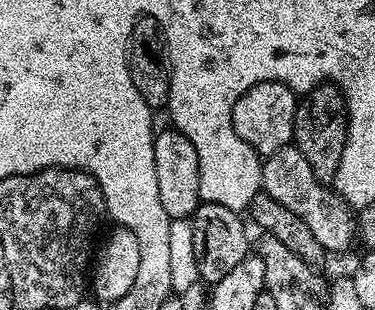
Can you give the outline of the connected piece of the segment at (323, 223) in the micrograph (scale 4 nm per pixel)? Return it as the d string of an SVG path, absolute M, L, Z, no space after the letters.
M295 144L287 145L285 149L274 151L263 158L259 179L263 192L278 199L282 207L294 211L294 215L298 215L298 219L302 219L302 223L310 227L314 239L318 239L318 243L322 243L329 254L350 248L352 241L354 245L358 237L358 221L353 210L340 198L339 193L316 178L310 163L302 159L302 151L298 151Z

